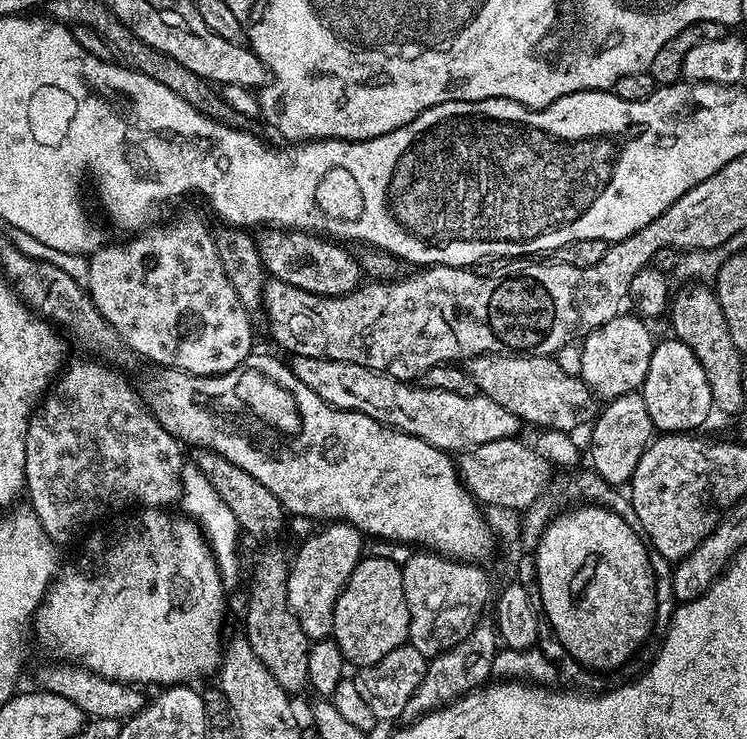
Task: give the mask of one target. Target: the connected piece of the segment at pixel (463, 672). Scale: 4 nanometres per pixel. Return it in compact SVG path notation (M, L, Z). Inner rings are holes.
M477 623L476 628L466 634L466 638L462 638L462 642L428 660L428 669L422 682L418 682L418 690L414 690L410 702L406 702L403 715L405 721L418 720L427 712L444 708L459 696L465 696L467 692L489 683L491 666L498 651L498 632L491 623L484 623Z

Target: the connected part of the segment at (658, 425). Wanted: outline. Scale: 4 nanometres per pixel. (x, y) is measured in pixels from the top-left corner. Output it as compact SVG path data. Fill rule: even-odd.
M669 338L655 345L650 358L650 370L646 370L646 378L642 389L647 411L655 431L660 434L692 434L708 420L708 415L714 412L710 382L706 382L706 370L698 362L698 358L681 340Z

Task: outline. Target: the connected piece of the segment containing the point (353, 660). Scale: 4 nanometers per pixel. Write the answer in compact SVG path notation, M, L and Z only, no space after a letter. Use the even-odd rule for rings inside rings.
M365 555L350 574L334 606L334 626L331 639L335 640L345 661L357 669L382 662L390 650L409 643L410 614L406 606L406 590L402 586L403 567L384 556Z

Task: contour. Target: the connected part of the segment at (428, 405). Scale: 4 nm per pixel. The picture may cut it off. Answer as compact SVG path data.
M295 356L290 367L298 380L314 390L328 405L366 414L389 428L420 437L435 448L452 454L462 454L487 442L513 439L522 428L522 422L516 415L503 409L489 396L466 396L425 388L369 367L332 359Z

